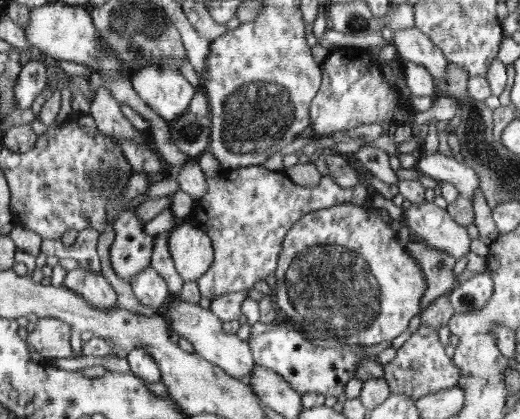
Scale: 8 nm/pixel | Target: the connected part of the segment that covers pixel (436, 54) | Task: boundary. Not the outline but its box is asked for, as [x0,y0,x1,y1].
[392,25,447,80]

